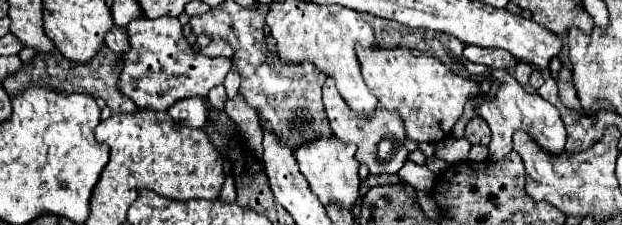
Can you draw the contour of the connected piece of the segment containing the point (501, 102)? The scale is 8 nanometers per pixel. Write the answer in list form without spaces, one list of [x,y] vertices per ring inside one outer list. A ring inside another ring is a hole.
[[[489,68],[481,76],[471,76],[472,80],[477,83],[481,83],[484,80],[490,82],[501,82],[503,86],[497,90],[495,94],[495,100],[493,102],[487,102],[487,104],[481,104],[477,108],[477,114],[481,118],[485,118],[485,122],[489,124],[491,132],[493,132],[493,138],[489,142],[489,160],[503,160],[509,152],[511,152],[511,138],[517,130],[523,130],[531,136],[533,142],[537,142],[537,146],[541,150],[545,150],[547,154],[563,154],[565,152],[565,142],[567,142],[567,132],[565,132],[565,126],[563,126],[563,120],[559,116],[559,110],[549,104],[547,100],[543,100],[541,96],[537,94],[527,94],[523,90],[523,86],[507,72],[507,70],[495,70],[495,68]]]

